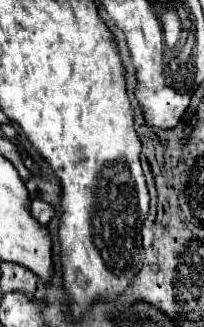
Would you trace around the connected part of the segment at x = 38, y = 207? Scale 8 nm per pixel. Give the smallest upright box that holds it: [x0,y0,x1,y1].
[31,199,55,225]

